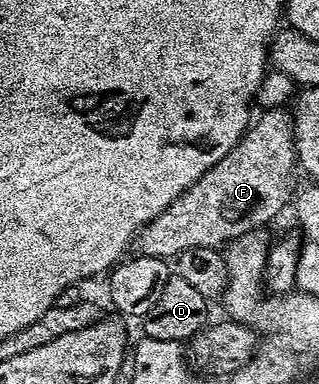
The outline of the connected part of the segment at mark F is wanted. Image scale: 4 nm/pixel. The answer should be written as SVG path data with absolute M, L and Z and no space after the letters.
M285 108L267 109L253 118L246 134L220 163L216 163L188 191L181 193L156 219L152 219L136 238L137 252L144 257L174 259L188 248L208 247L217 249L245 233L261 230L286 204L291 204L294 189L294 169L299 168L298 152L294 146L294 118Z

